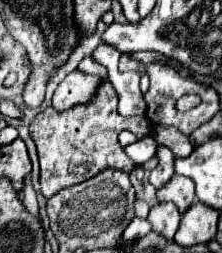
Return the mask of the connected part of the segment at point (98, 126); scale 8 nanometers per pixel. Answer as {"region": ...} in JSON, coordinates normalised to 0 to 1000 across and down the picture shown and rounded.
{"region":[[[486,320],[459,328],[423,407],[387,423],[324,423],[315,439],[252,447],[234,423],[180,439],[135,486],[135,534],[171,581],[180,621],[180,731],[189,771],[234,779],[243,763],[351,731],[477,660],[514,660],[586,684],[604,644],[532,565],[532,526],[559,510],[608,510],[626,549],[667,534],[676,482],[640,462],[550,462],[523,439],[532,375]]]}

